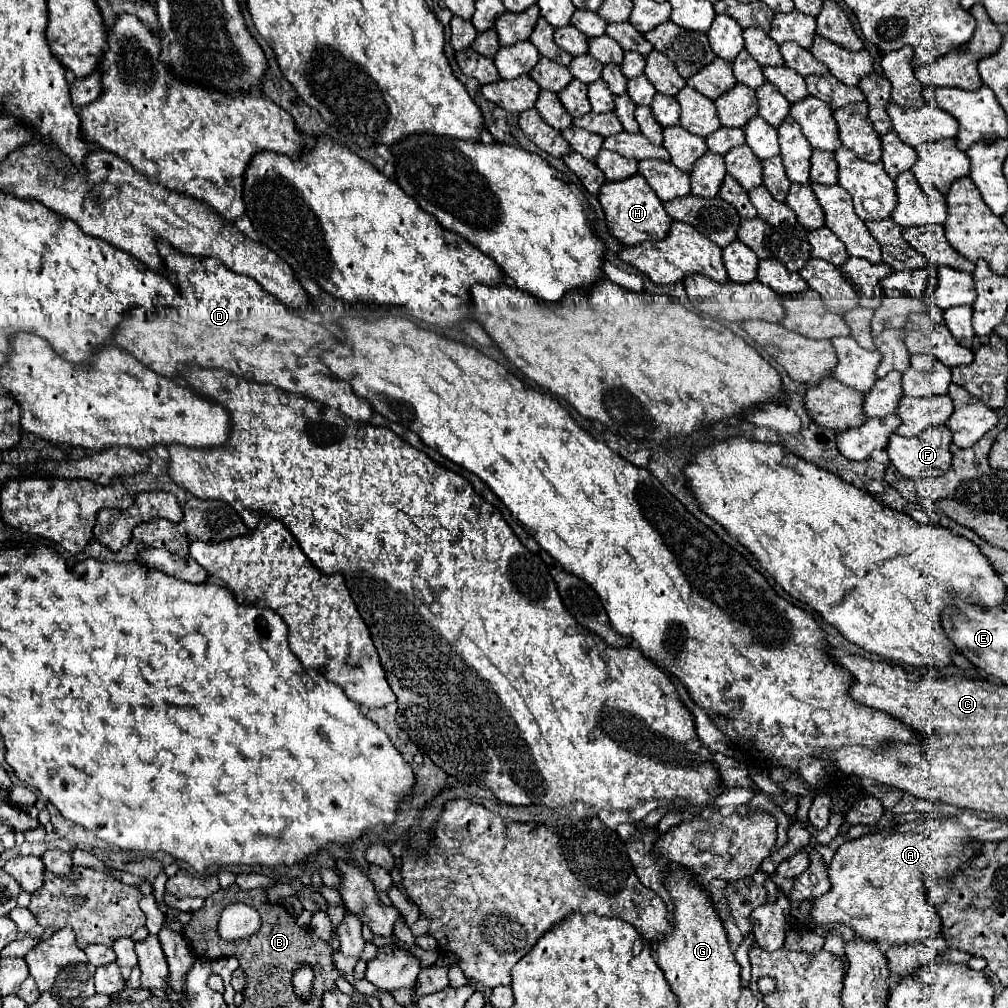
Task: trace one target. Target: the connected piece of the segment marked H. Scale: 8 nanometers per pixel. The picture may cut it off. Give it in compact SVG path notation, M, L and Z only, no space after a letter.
M636 173L624 181L606 181L598 193L598 199L604 207L606 221L614 237L624 241L626 245L640 245L644 241L660 241L668 233L672 223L670 215L666 215L662 201L646 183L646 179Z

